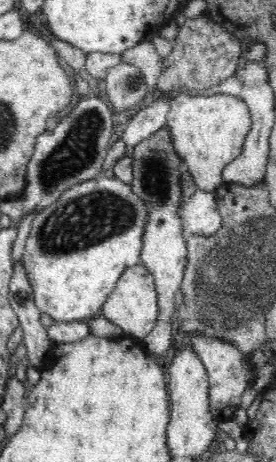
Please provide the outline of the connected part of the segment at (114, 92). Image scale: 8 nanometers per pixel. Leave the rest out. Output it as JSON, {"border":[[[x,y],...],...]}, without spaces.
{"border":[[[123,61],[107,71],[105,83],[108,101],[117,112],[142,107],[151,92],[138,67]]]}

